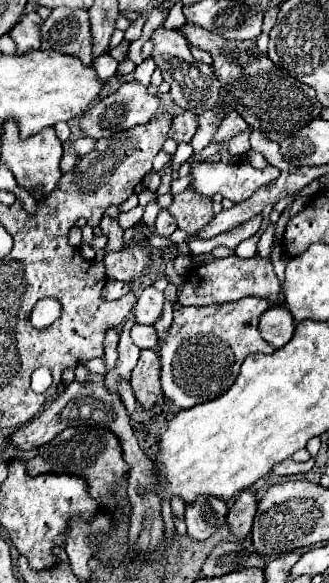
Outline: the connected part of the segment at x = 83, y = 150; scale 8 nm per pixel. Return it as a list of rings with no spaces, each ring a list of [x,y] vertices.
[[[82,137],[82,139],[74,141],[74,149],[76,149],[78,155],[90,153],[90,151],[94,151],[94,147],[96,147],[96,141],[92,137]]]

